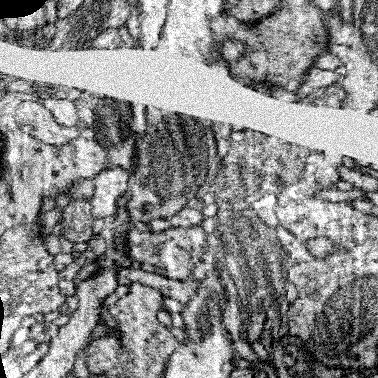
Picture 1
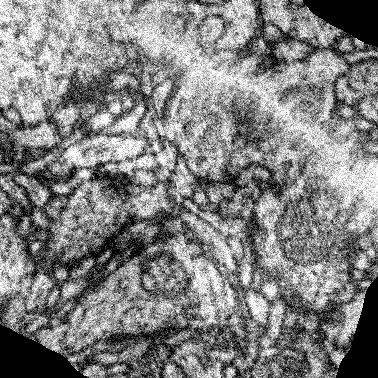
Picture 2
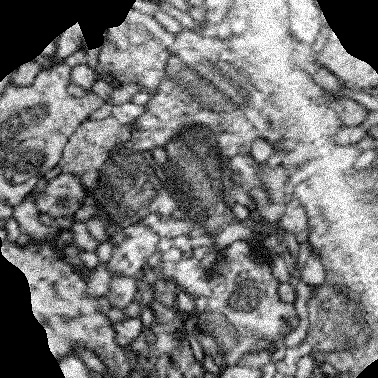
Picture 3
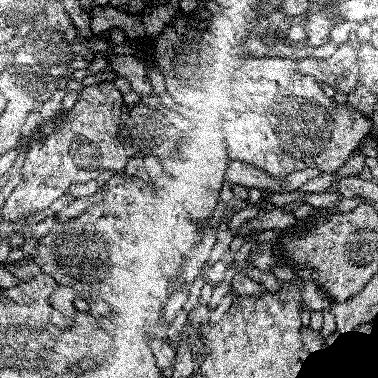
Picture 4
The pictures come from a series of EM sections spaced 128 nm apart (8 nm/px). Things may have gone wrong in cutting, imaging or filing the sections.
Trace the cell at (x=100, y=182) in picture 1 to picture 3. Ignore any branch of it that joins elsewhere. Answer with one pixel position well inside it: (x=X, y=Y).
(x=135, y=244)

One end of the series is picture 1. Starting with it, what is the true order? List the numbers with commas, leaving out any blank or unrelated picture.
1, 3, 4, 2

